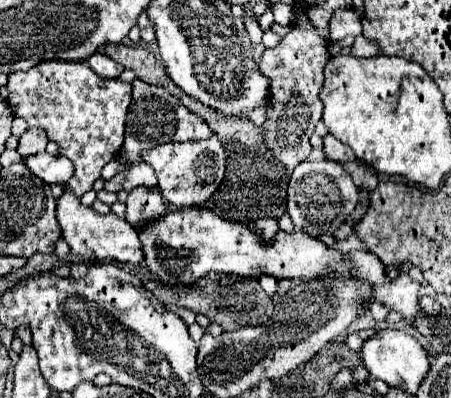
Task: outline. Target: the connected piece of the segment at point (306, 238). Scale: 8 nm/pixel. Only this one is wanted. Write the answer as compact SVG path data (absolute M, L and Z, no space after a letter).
M189 206L177 212L167 210L163 218L157 218L157 222L149 222L149 226L139 232L139 238L145 248L145 264L165 284L191 284L207 272L227 272L237 276L271 274L275 278L293 282L311 282L325 276L341 282L363 280L373 286L373 298L369 300L381 302L391 312L399 312L407 326L413 326L413 320L417 320L419 316L429 318L419 304L415 282L407 274L391 280L375 254L369 254L365 250L339 252L305 232L289 234L285 230L277 230L271 244L265 244L263 238L249 224L225 220L205 206Z

